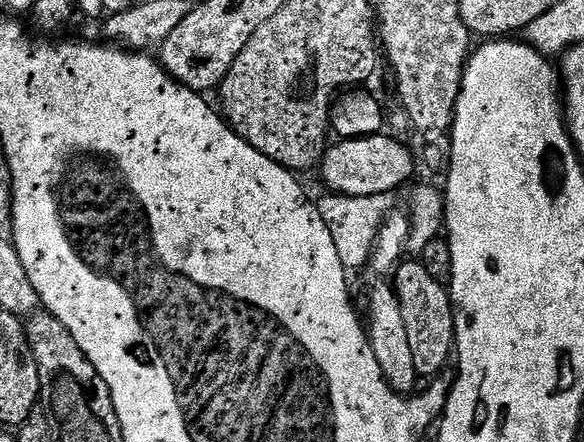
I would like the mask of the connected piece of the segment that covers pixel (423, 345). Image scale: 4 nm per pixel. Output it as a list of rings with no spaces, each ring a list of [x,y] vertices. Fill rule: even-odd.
[[[405,260],[394,274],[396,298],[400,301],[402,319],[406,323],[406,331],[410,335],[410,351],[414,351],[414,367],[421,378],[435,378],[441,368],[449,364],[454,353],[454,330],[452,327],[452,299],[447,288],[436,282],[436,277],[424,265],[416,261]]]

